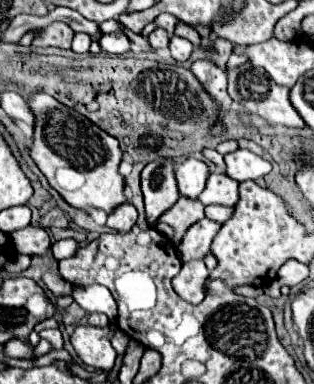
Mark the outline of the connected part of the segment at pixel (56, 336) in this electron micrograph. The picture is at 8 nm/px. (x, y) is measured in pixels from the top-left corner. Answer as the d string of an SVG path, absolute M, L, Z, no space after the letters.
M44 329L40 331L40 337L48 339L54 345L54 349L62 349L62 333L58 329Z

